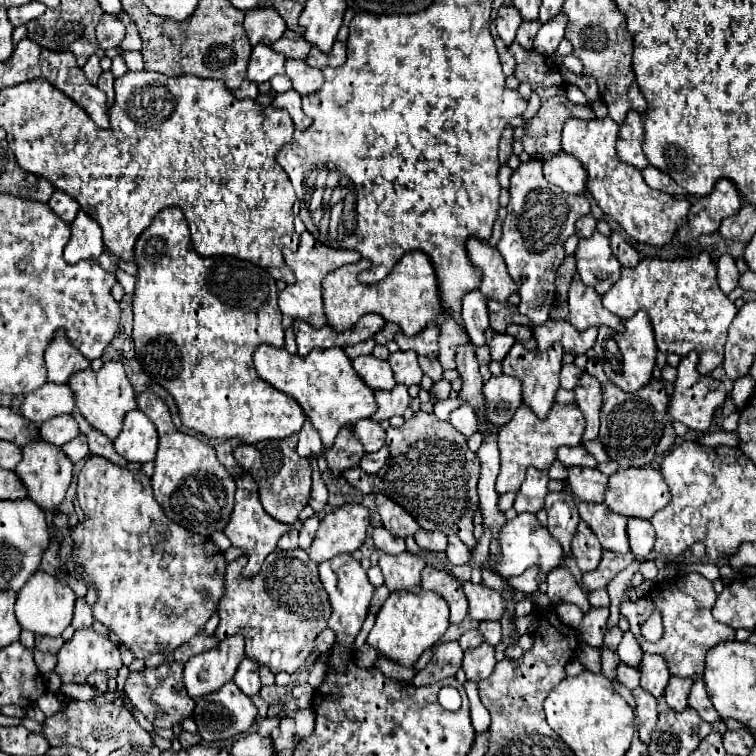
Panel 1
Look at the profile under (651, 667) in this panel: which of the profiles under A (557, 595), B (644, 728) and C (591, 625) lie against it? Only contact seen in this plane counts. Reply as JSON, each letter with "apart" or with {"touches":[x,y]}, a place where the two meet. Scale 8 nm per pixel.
{"A":"apart","B":{"touches":[648,692]},"C":"apart"}

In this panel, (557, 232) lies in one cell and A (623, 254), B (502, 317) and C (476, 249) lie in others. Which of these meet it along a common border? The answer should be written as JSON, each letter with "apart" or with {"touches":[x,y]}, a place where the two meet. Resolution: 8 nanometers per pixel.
{"A":"apart","B":{"touches":[526,316]},"C":{"touches":[507,269]}}

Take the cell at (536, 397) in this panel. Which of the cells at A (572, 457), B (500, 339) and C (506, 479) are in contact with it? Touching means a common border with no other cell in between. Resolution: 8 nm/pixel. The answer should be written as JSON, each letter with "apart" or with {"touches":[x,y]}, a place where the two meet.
{"A":"apart","B":{"touches":[508,350]},"C":{"touches":[536,414]}}

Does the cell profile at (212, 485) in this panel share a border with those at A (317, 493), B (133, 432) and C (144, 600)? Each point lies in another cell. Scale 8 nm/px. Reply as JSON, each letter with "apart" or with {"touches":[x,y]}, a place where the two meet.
{"A":"apart","B":{"touches":[154,427]},"C":{"touches":[169,518]}}

